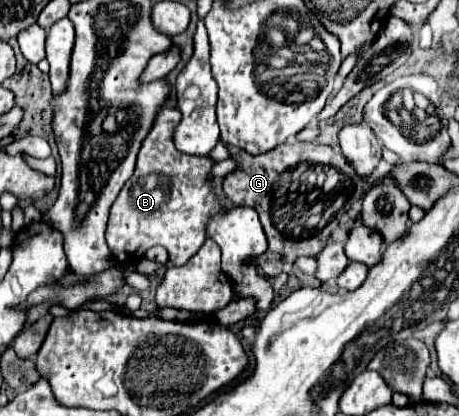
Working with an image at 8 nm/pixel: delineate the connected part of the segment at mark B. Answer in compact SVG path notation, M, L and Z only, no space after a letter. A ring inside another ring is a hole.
M163 108L157 114L155 124L139 150L135 174L111 206L105 238L121 264L135 264L149 248L161 244L169 252L169 262L183 266L205 242L205 230L215 210L225 212L225 206L213 192L209 180L215 162L209 156L189 156L175 148L173 130L179 120L181 112L177 108Z

